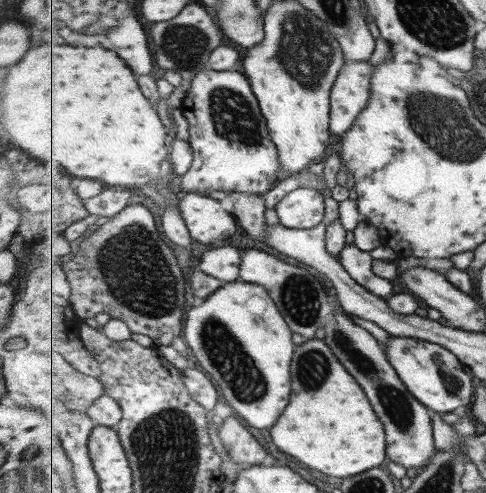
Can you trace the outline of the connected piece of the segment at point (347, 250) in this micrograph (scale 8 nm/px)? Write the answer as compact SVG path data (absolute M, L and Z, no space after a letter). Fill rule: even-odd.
M347 244L339 258L348 274L366 290L388 299L393 293L393 284L375 274L371 252L363 252L354 244Z

